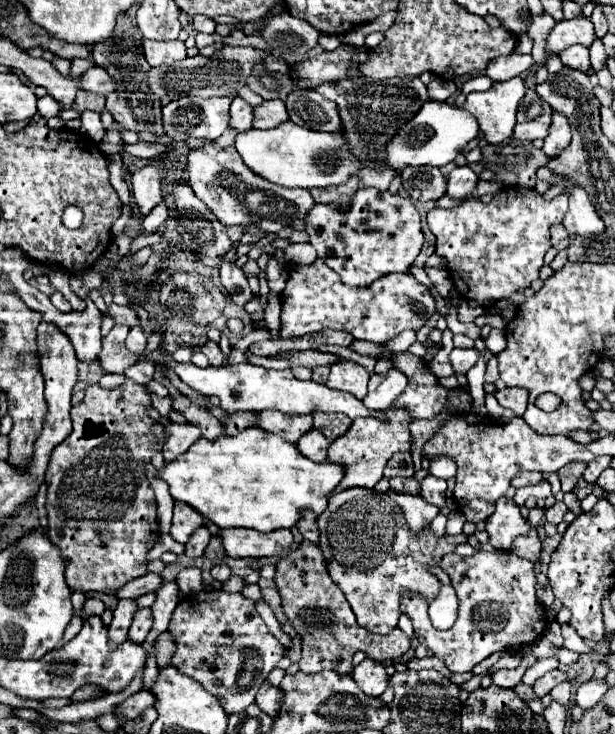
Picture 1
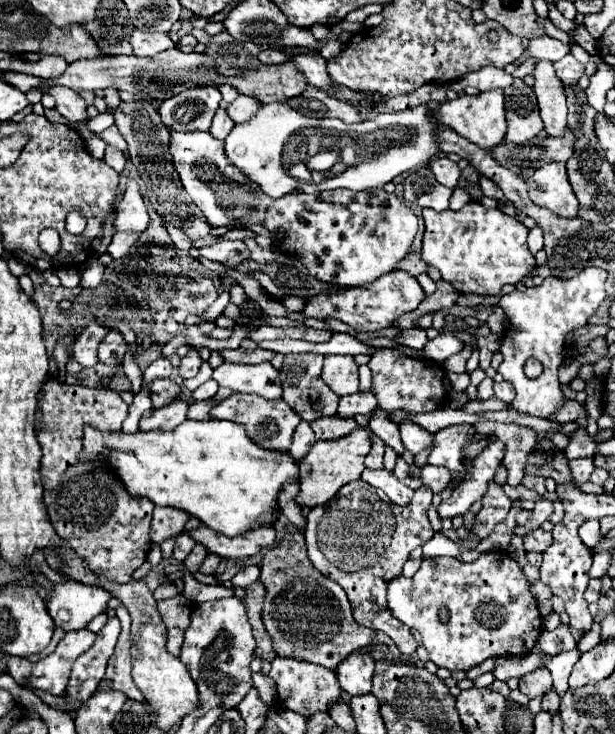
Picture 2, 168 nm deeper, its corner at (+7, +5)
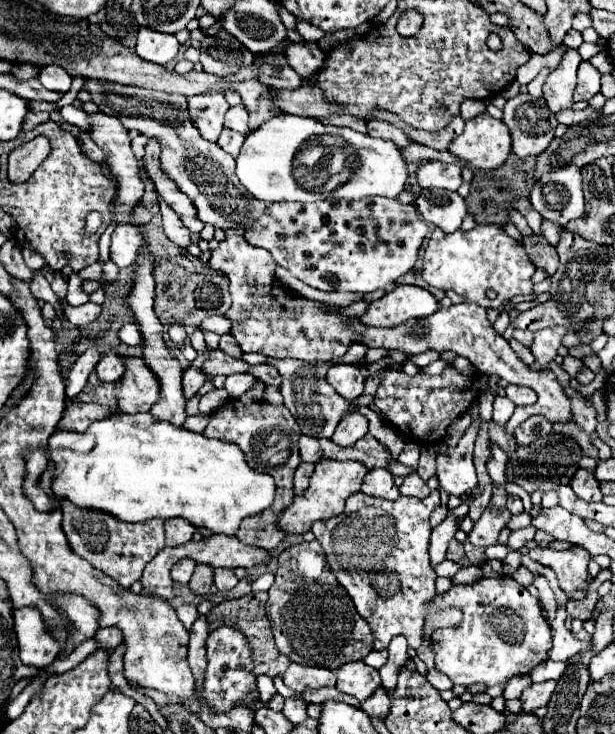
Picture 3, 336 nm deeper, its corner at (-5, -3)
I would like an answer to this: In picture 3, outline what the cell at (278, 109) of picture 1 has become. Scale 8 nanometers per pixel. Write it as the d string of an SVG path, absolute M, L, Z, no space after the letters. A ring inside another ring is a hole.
M236 105L236 107L230 107L228 109L224 125L230 127L230 129L234 129L234 131L238 131L238 133L242 133L242 135L246 135L250 131L248 129L248 117L250 115L248 115L246 107L244 105Z

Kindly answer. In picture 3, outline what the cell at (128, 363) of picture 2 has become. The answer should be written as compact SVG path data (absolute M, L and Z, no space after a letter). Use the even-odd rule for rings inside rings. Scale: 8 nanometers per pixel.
M114 413L110 419L92 423L84 433L58 431L50 437L48 451L36 451L26 455L26 491L32 499L34 507L40 511L50 511L50 499L36 485L40 473L46 469L48 461L54 461L54 483L52 491L56 499L72 499L78 507L104 509L114 517L120 517L128 523L148 521L154 517L172 519L182 517L190 521L194 527L206 527L212 533L236 535L240 523L268 509L274 501L276 485L268 473L260 473L246 463L242 449L234 443L226 443L220 439L208 439L202 433L188 431L184 427L176 427L166 421L156 421L150 413Z

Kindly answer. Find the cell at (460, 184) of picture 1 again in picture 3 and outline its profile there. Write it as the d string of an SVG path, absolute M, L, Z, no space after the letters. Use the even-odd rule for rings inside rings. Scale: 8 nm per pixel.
M428 161L418 167L418 183L424 189L432 187L442 187L456 191L462 185L462 175L458 165L448 165L448 163L438 163L438 161Z

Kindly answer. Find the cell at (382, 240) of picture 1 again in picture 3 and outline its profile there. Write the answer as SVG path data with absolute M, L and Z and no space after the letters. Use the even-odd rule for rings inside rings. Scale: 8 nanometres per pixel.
M330 197L304 205L292 203L292 209L286 209L286 203L272 203L268 205L266 213L252 227L246 229L244 237L250 245L264 247L266 251L270 251L278 265L286 267L294 277L314 289L370 293L376 289L390 291L396 285L396 279L414 267L420 245L428 232L426 221L420 217L412 203L402 205L398 199L386 197L366 197L360 201Z

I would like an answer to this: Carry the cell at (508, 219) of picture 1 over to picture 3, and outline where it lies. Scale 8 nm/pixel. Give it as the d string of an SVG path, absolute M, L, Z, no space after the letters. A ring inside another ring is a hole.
M476 225L472 231L458 229L454 233L444 233L436 227L424 251L422 265L426 283L442 291L452 289L466 303L476 303L480 307L500 307L514 295L530 295L534 291L534 271L536 267L524 245L498 225Z

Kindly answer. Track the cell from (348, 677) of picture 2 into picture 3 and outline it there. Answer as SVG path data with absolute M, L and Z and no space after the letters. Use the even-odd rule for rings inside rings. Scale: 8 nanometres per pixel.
M354 661L348 665L342 665L338 671L338 683L336 689L340 693L352 695L358 701L366 701L368 697L372 697L372 693L376 689L382 687L380 675L374 667L368 667L364 661Z

